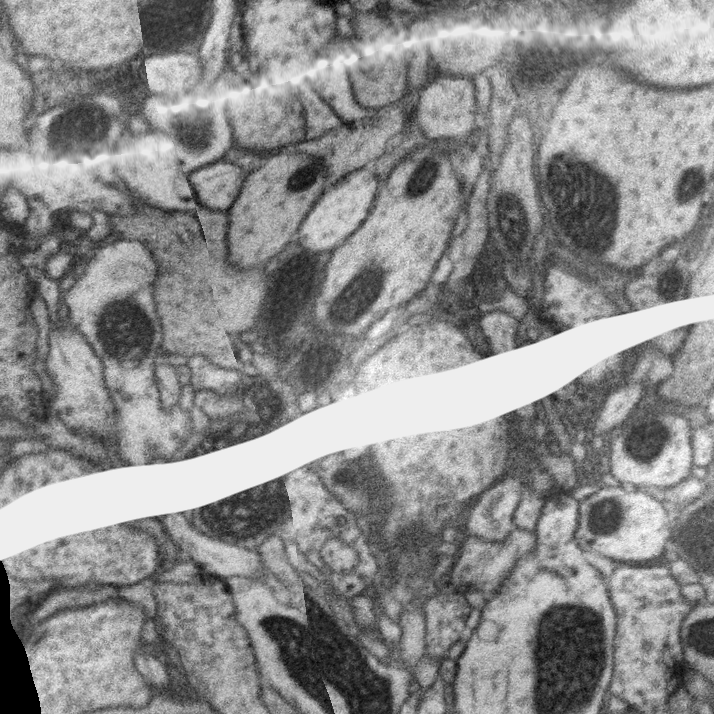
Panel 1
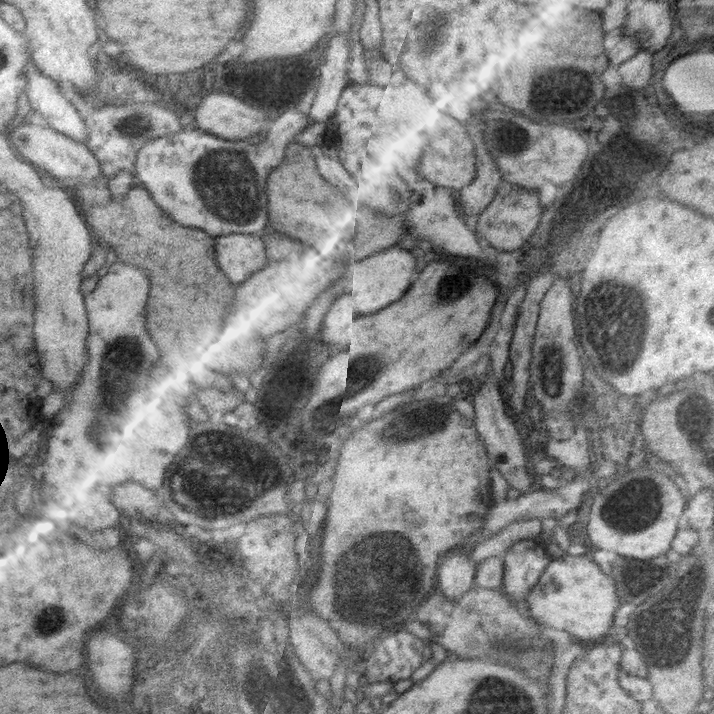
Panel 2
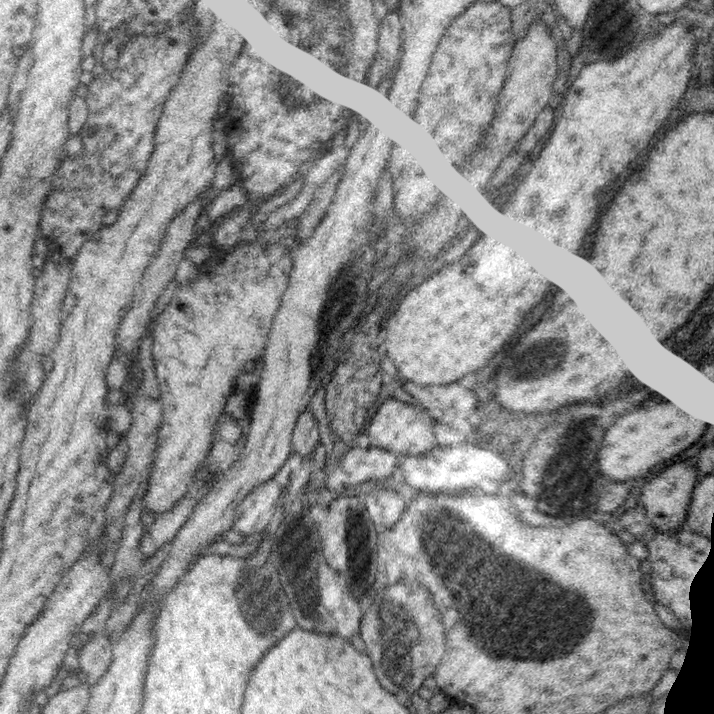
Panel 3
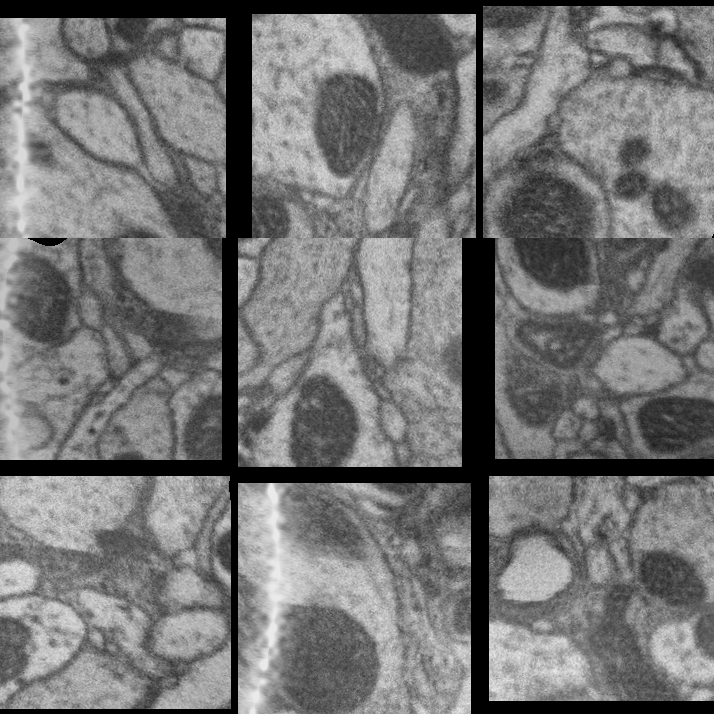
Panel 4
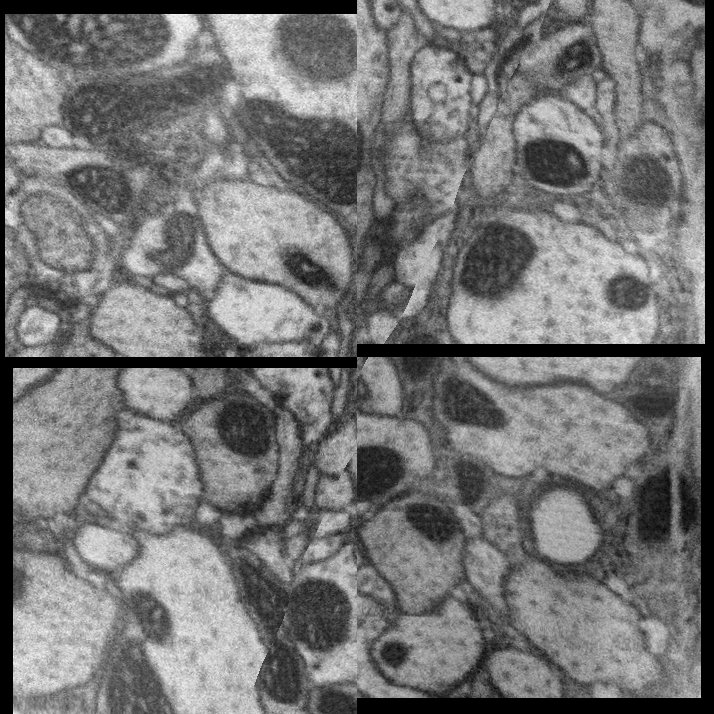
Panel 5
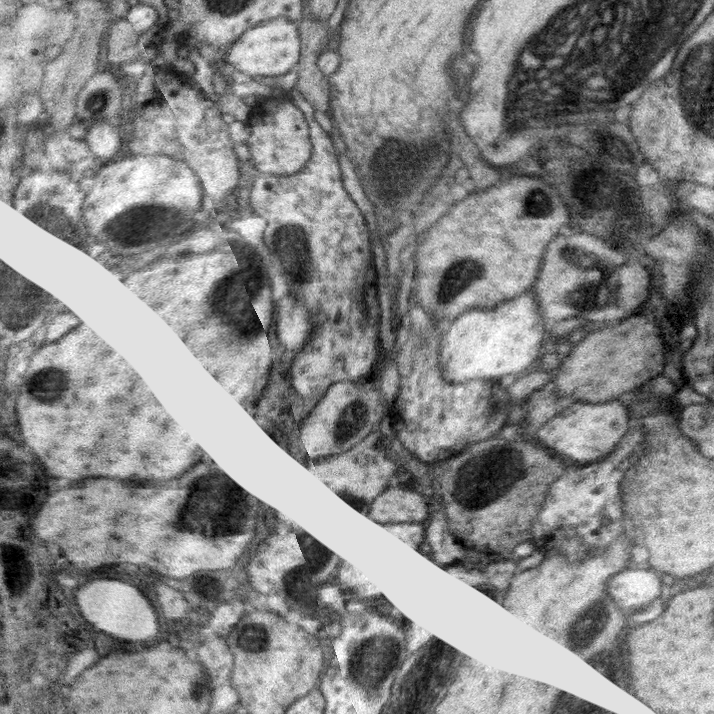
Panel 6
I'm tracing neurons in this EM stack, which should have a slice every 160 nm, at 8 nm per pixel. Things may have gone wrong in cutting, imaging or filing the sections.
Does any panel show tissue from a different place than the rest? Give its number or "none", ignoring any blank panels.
3

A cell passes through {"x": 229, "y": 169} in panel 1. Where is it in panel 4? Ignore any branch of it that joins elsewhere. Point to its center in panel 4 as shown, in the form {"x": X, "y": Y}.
{"x": 205, "y": 50}

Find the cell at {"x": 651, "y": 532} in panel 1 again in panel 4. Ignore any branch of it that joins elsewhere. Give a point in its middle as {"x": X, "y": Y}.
{"x": 641, "y": 364}

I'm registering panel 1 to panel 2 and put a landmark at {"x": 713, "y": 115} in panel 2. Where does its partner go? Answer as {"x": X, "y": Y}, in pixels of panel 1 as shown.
{"x": 605, "y": 6}

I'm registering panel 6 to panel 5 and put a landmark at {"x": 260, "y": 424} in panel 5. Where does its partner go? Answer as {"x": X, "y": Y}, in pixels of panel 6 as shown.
{"x": 467, "y": 479}

